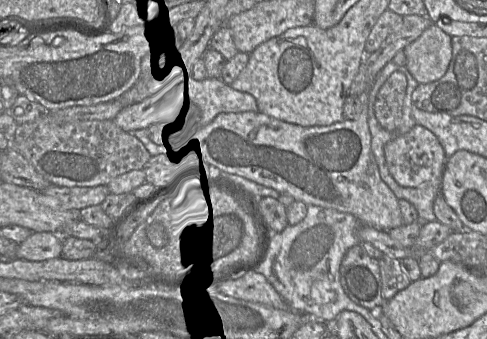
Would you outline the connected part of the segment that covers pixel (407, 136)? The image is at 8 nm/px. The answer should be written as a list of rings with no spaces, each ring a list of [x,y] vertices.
[[[416,125],[384,146],[385,160],[394,180],[403,187],[419,187],[433,179],[442,179],[447,158],[437,137],[427,128]]]

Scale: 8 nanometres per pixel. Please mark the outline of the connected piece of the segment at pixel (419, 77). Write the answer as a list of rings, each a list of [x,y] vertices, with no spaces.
[[[432,24],[405,47],[405,67],[418,84],[428,84],[445,75],[452,58],[451,38]]]

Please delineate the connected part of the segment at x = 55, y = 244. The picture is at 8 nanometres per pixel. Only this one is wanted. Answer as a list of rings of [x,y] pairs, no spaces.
[[[33,232],[18,244],[16,258],[44,261],[61,257],[63,236],[50,232]]]

